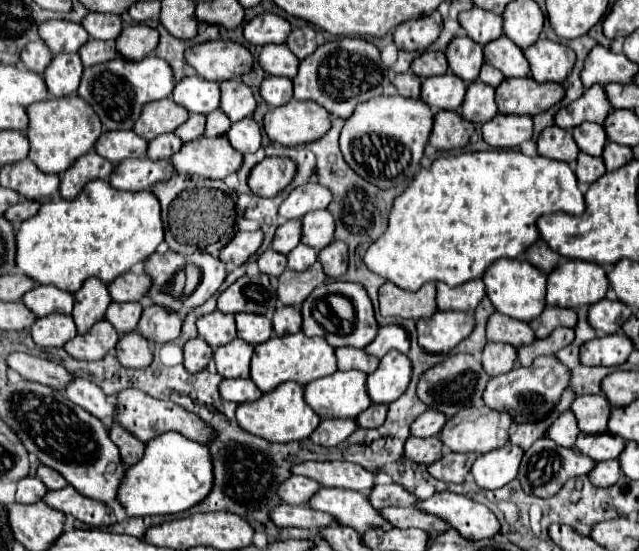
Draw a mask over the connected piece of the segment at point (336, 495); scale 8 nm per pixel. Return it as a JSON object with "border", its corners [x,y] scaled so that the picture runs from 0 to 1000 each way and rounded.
{"border":[[[502,884],[499,895],[493,895],[493,902],[484,909],[484,917],[496,927],[518,931],[527,949],[546,953],[562,967],[571,967],[581,956],[603,964],[615,960],[615,953],[603,938],[593,938],[593,924],[587,924],[581,909],[574,909],[574,898],[562,891]]]}

